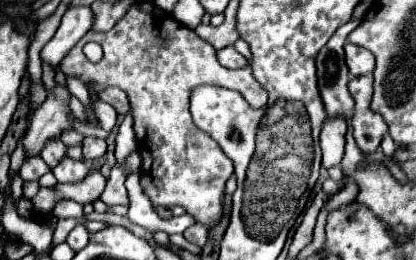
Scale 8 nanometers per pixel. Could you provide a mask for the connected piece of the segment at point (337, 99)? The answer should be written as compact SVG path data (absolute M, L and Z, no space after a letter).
M352 18L348 24L340 26L328 44L316 56L318 68L318 90L326 108L326 120L330 116L350 116L354 110L354 100L348 92L348 68L344 62L344 42L346 36L360 24L360 20Z

